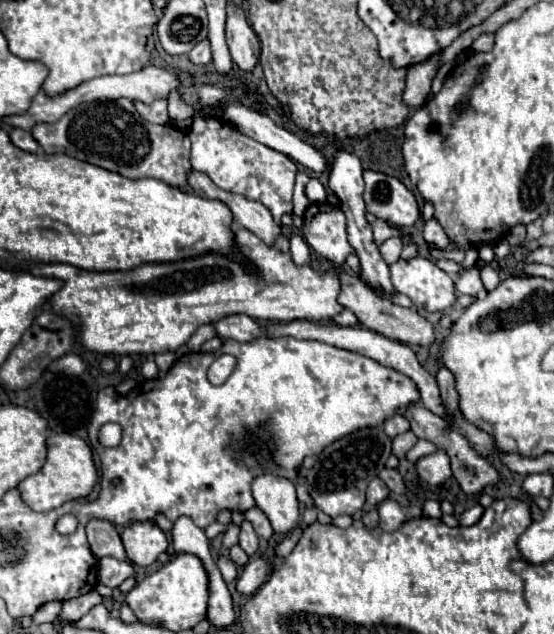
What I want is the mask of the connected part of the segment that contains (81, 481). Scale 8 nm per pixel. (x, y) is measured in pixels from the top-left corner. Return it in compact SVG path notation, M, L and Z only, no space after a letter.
M53 433L47 437L47 459L45 465L35 473L25 477L17 491L21 499L33 509L33 511L51 511L67 501L87 497L93 485L97 483L97 469L93 463L93 453L89 445L69 433Z

